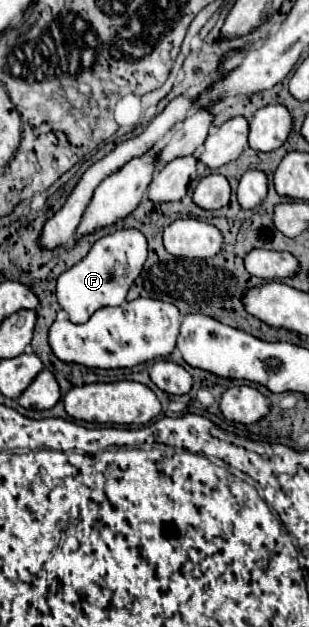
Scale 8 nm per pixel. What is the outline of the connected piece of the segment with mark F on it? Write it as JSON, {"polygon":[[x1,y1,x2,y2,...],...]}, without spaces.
{"polygon":[[119,229,95,241,83,261,57,279,57,299,73,323,85,323,101,307,121,305,131,283,139,277,147,259,147,239,139,229]]}

